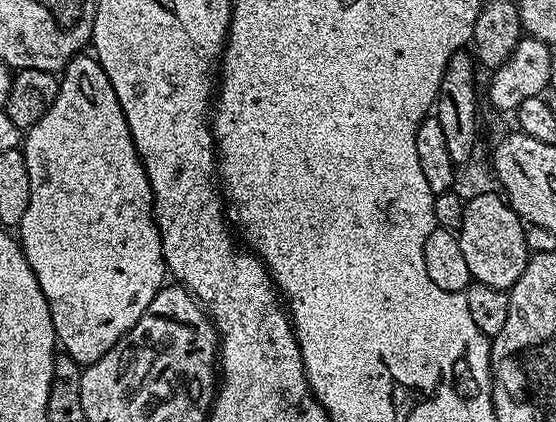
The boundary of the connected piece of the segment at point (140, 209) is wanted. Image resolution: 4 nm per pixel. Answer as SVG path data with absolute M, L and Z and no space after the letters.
M91 54L75 55L68 62L59 76L60 92L54 97L54 105L34 126L27 128L22 139L22 150L26 157L26 169L30 172L30 205L26 205L26 213L18 228L20 247L24 250L30 269L34 269L34 277L38 277L38 285L48 302L50 317L54 321L56 338L63 354L69 355L75 363L87 365L96 363L118 341L128 334L129 329L146 313L150 301L160 292L166 283L166 268L162 241L156 228L156 218L152 215L152 190L146 177L146 169L142 165L140 155L134 149L134 141L130 137L130 129L126 125L126 117L122 113L122 105L118 105L118 93L114 93L114 85L110 85L110 77L102 69L100 62Z

